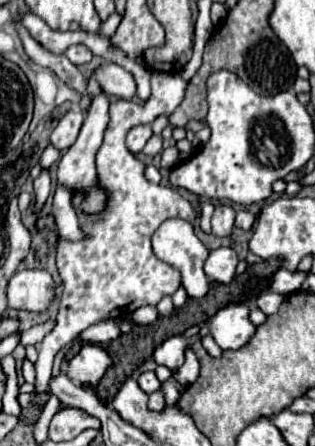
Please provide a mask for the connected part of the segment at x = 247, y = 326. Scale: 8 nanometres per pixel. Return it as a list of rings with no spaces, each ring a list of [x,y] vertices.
[[[229,304],[221,308],[211,320],[211,336],[221,350],[237,350],[255,332],[255,326],[249,322],[249,308],[245,304]]]

